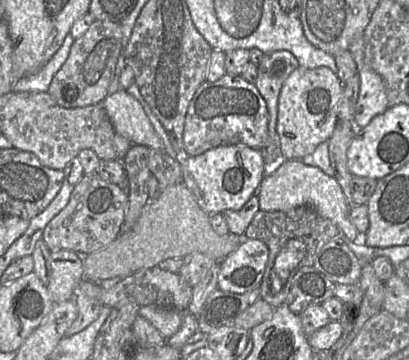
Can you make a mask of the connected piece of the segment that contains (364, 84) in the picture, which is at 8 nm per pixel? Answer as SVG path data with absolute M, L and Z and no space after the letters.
M363 35L355 37L349 46L359 76L359 93L354 109L354 124L357 128L367 126L377 115L388 108L385 83L380 75L364 61Z

